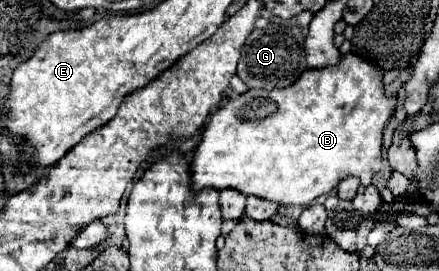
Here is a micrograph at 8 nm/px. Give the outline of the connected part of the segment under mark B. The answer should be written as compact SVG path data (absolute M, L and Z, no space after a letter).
M344 53L338 65L322 69L306 69L296 83L284 89L256 91L250 89L234 99L224 109L216 109L196 147L192 169L192 187L240 189L244 195L258 195L280 205L308 207L316 197L330 193L342 179L358 177L362 185L370 185L372 177L382 169L382 131L398 105L398 95L388 97L382 81L384 69L374 61Z

